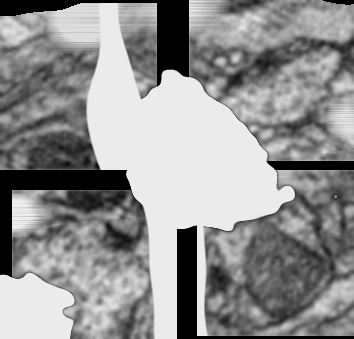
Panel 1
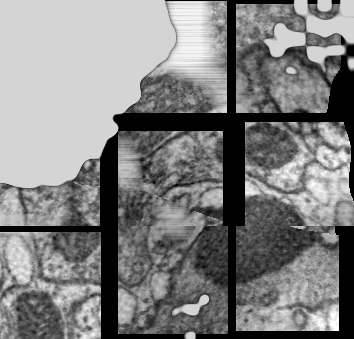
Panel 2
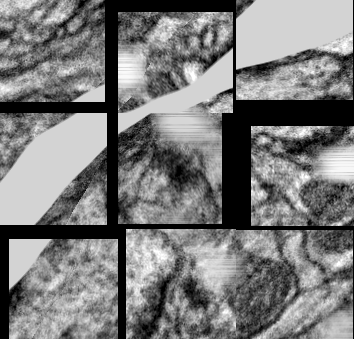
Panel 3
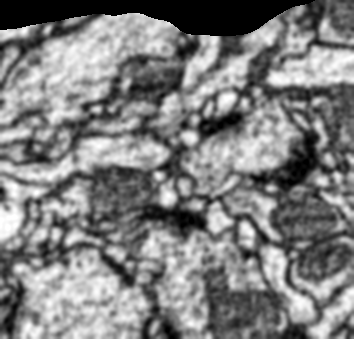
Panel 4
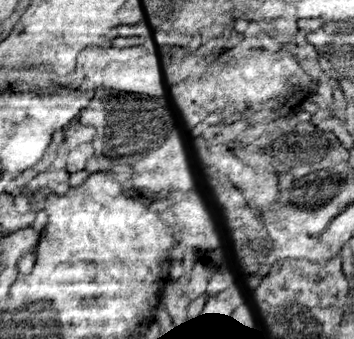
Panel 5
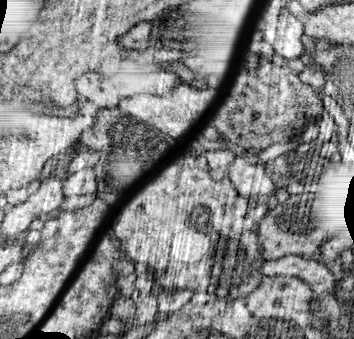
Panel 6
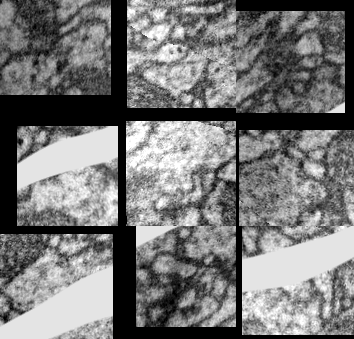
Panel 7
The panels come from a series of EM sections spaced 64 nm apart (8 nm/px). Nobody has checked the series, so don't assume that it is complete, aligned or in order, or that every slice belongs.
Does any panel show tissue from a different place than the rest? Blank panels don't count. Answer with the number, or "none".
2

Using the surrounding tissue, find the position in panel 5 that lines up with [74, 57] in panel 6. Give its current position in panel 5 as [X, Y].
[74, 37]

